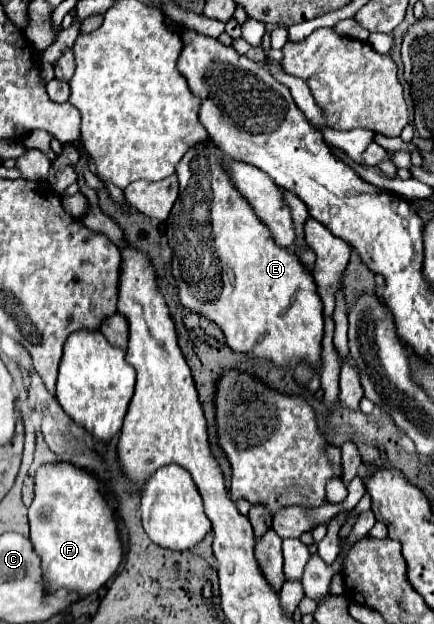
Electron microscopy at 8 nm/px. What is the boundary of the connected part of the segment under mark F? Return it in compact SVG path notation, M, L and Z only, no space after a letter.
M58 461L40 465L34 475L34 501L28 507L28 521L30 521L30 541L34 543L36 553L42 559L44 581L48 583L50 591L60 587L76 589L82 597L98 591L120 567L124 551L118 537L118 523L114 519L112 509L108 507L104 495L100 493L100 483L96 477L80 467L70 463Z

